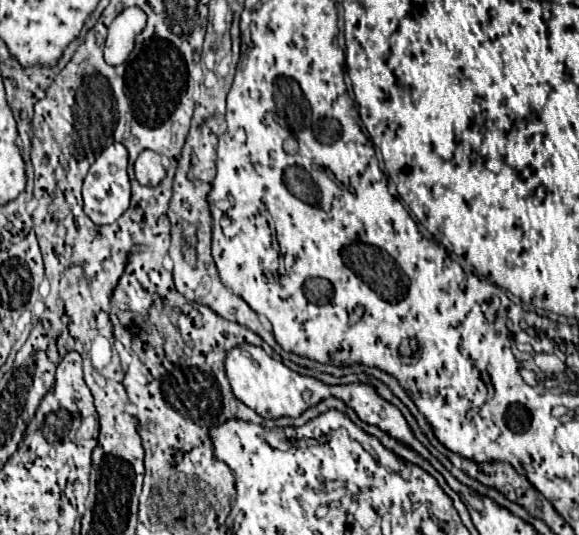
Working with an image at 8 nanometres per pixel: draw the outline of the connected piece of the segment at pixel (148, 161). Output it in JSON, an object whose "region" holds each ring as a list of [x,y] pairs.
{"region":[[[143,150],[133,164],[135,178],[145,186],[155,186],[163,180],[165,170],[161,166],[161,156],[153,150]]]}

